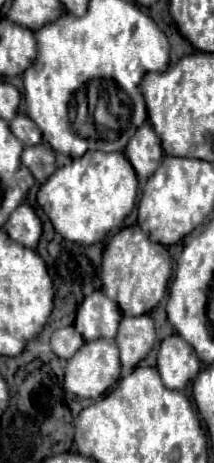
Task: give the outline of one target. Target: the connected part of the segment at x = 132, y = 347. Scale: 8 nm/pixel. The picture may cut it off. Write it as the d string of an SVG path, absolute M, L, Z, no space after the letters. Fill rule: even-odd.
M123 316L115 342L121 350L121 366L129 374L153 348L155 326L151 316Z

